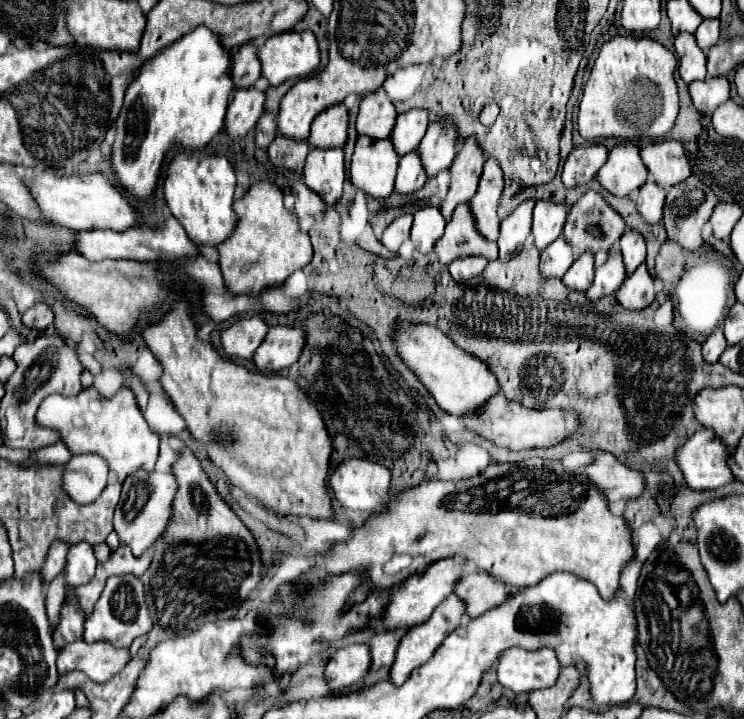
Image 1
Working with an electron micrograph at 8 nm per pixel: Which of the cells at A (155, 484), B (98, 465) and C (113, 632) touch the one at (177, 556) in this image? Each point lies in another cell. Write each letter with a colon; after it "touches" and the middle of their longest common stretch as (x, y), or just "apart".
A: touches (173, 505)
B: apart
C: touches (146, 603)

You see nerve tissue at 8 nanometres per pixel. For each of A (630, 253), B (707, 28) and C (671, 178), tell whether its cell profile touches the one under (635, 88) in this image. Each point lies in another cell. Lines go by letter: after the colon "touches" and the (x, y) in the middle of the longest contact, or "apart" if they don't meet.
A: apart
B: apart
C: touches (653, 140)

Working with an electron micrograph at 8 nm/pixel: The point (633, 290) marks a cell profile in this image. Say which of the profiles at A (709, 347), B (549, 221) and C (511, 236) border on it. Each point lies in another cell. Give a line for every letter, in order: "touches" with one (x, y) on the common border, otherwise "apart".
A: apart
B: apart
C: apart

